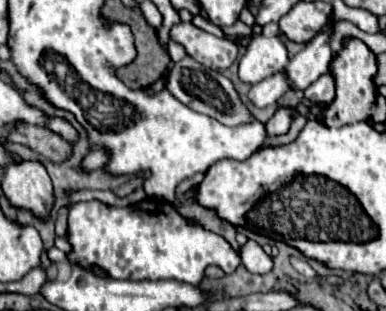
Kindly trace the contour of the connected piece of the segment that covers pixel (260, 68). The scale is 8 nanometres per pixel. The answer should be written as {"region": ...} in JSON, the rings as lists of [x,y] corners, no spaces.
{"region":[[[266,24],[260,34],[252,36],[246,54],[240,58],[240,80],[258,84],[260,80],[288,66],[288,50],[278,24]]]}

